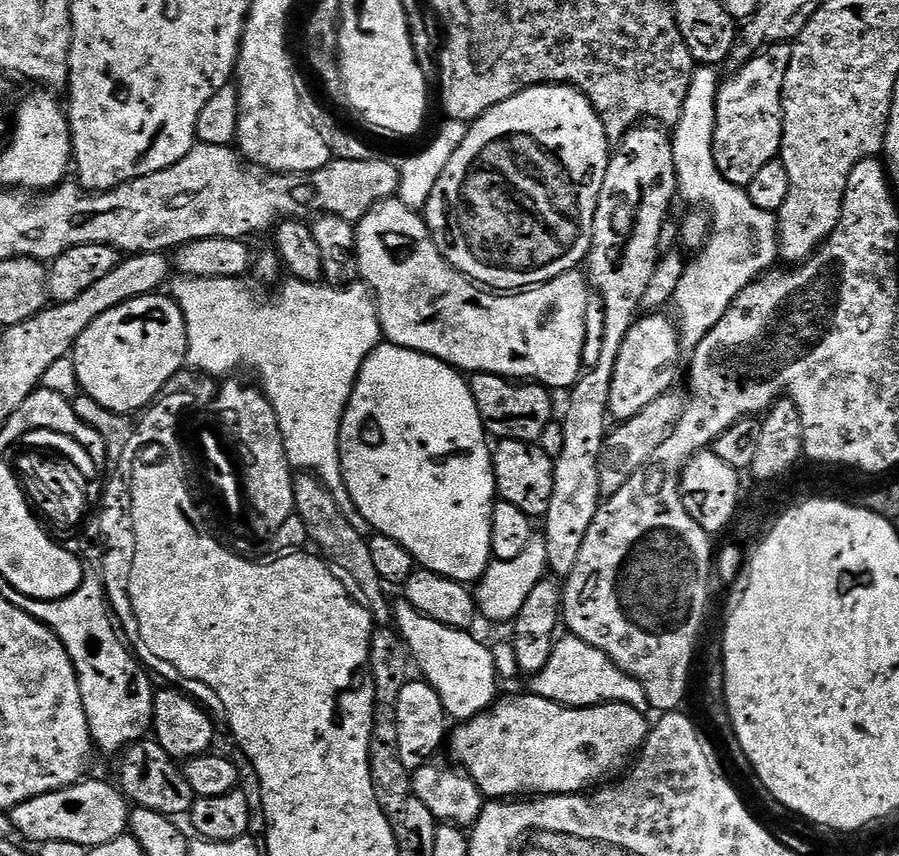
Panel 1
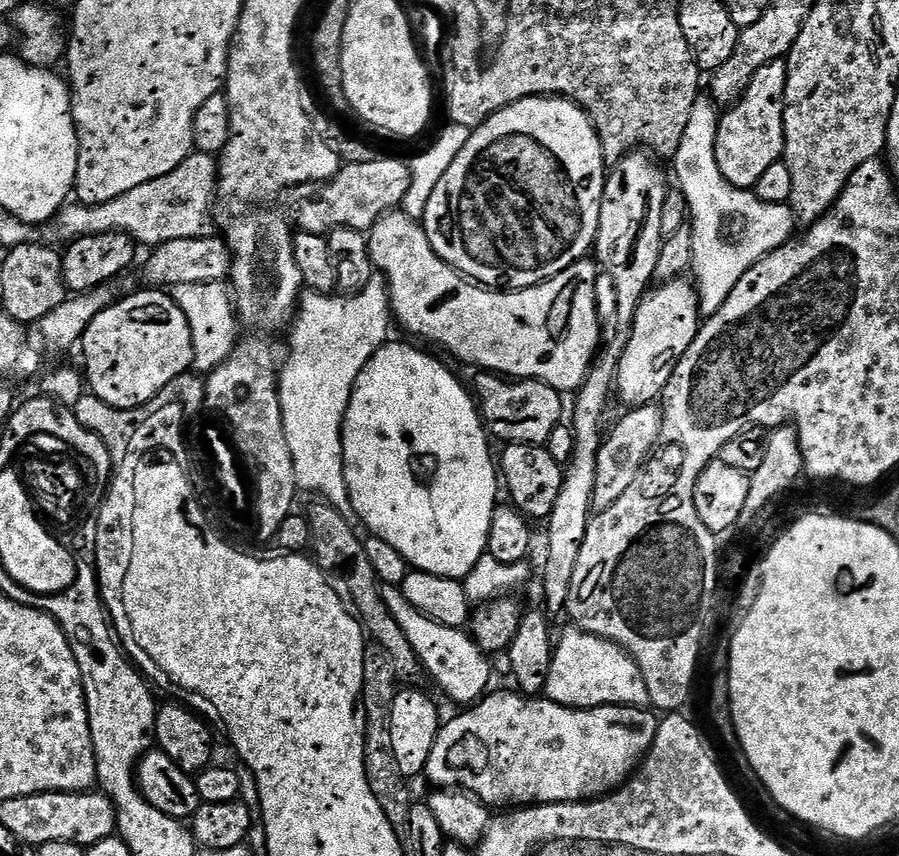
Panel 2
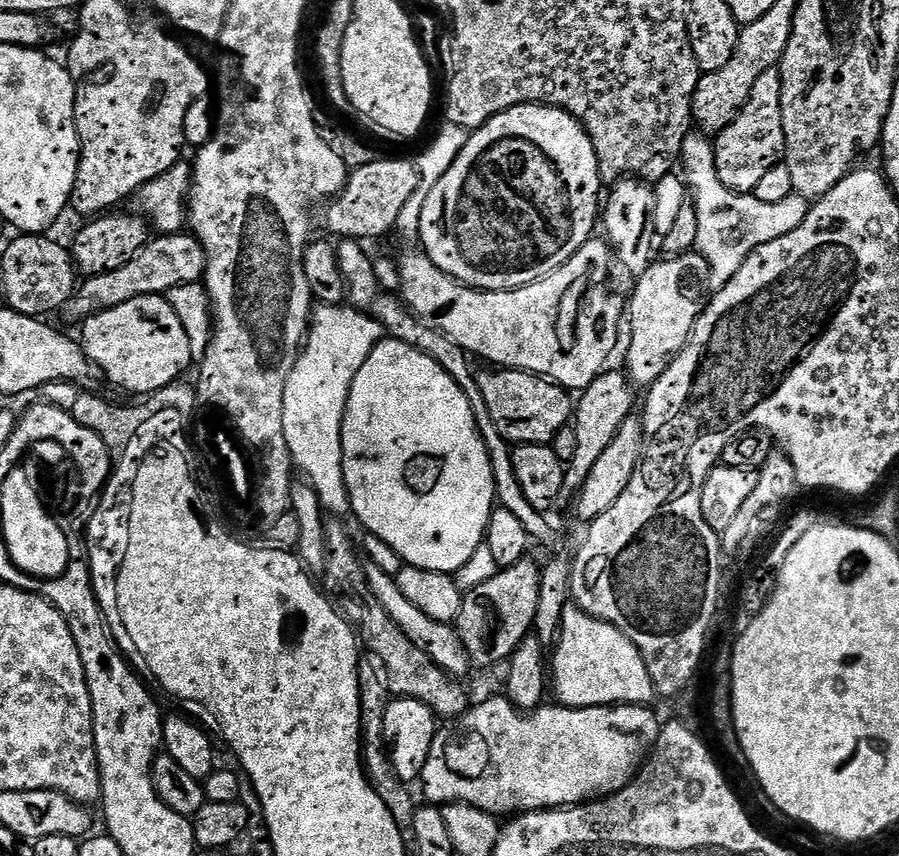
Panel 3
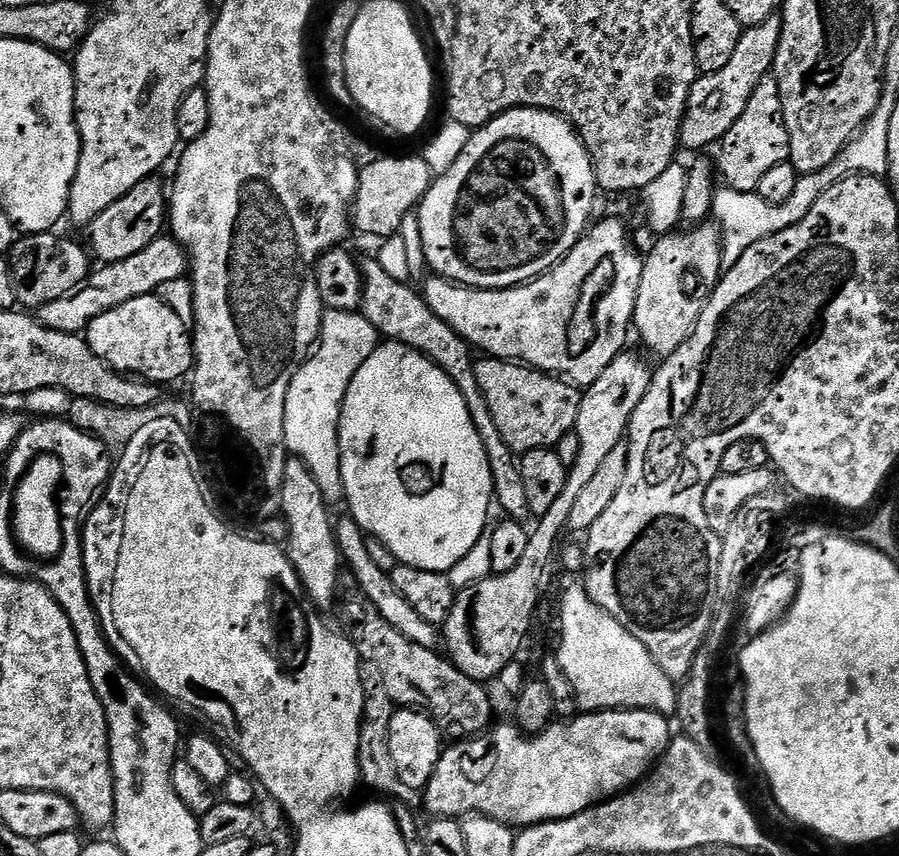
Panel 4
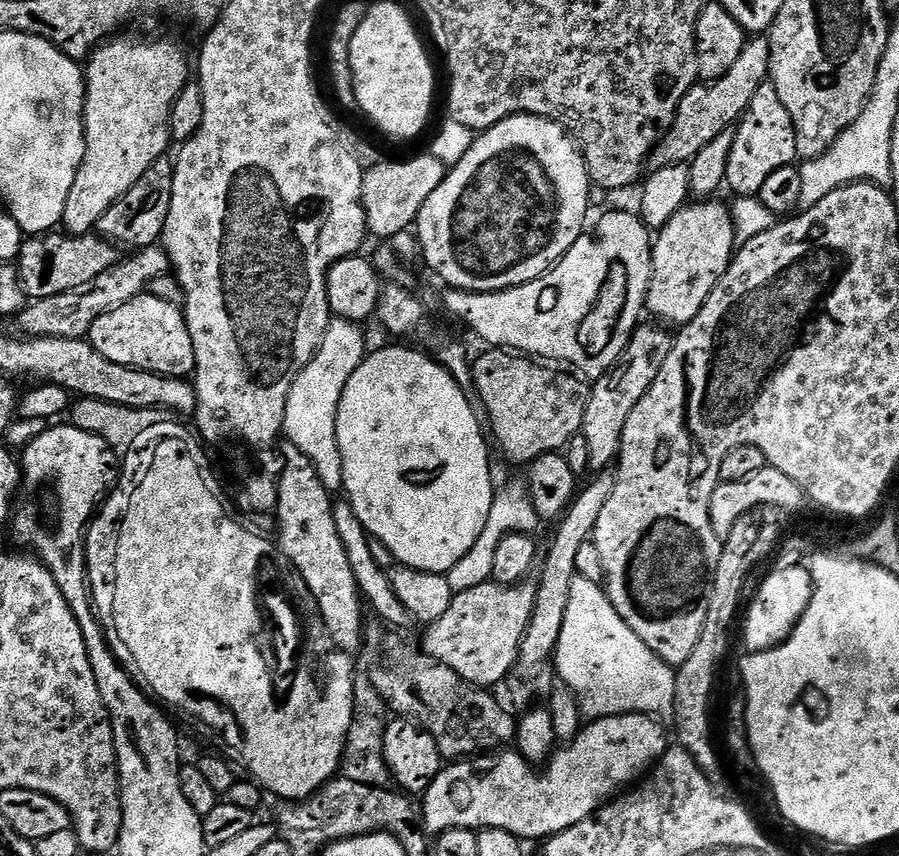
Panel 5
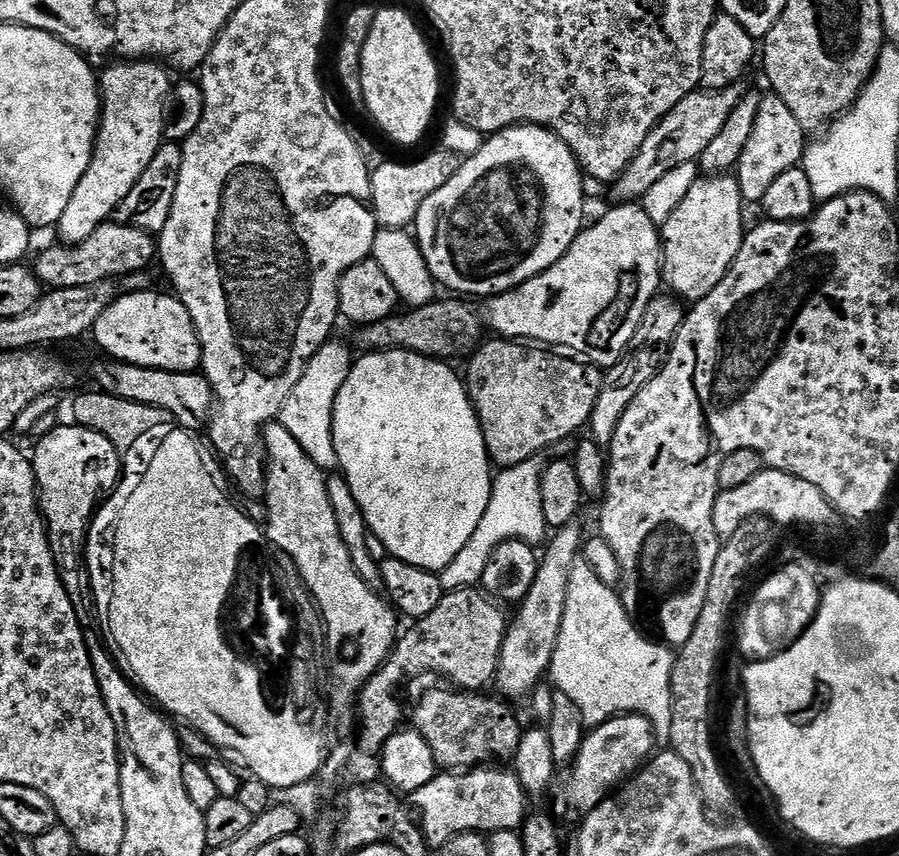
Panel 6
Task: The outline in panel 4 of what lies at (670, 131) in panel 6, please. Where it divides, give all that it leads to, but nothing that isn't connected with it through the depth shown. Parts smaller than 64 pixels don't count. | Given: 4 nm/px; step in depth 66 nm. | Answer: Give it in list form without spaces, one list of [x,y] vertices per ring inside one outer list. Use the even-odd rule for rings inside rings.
[[[774,15],[766,22],[745,27],[740,34],[740,41],[726,66],[722,70],[697,75],[694,86],[688,95],[688,105],[684,111],[684,121],[680,124],[681,149],[689,148],[696,152],[699,148],[719,145],[720,139],[728,133],[730,126],[742,118],[742,110],[746,110],[746,102],[750,102],[750,94],[758,87],[758,82],[766,78],[772,71],[772,63],[778,54],[780,41],[779,15]]]

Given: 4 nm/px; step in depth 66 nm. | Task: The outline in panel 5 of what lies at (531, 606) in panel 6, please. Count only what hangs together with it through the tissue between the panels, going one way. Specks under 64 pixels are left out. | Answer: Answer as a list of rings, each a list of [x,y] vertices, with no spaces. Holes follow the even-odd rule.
[[[600,474],[593,484],[588,484],[576,492],[567,511],[560,516],[555,525],[556,533],[552,536],[552,545],[544,556],[544,569],[536,580],[536,597],[534,608],[528,619],[528,628],[520,639],[519,655],[527,663],[542,662],[549,659],[555,653],[556,644],[559,641],[559,632],[562,628],[563,618],[566,614],[566,604],[569,601],[570,584],[572,577],[576,575],[576,555],[582,547],[582,542],[591,537],[593,530],[598,526],[598,514],[602,512],[602,506],[606,504],[606,498],[610,496],[613,477],[608,474]]]

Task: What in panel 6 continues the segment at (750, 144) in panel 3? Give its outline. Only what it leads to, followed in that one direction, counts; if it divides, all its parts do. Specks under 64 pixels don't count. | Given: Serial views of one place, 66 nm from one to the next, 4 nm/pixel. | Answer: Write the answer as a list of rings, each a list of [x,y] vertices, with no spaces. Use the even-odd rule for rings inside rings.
[[[775,94],[760,96],[758,114],[754,118],[754,130],[750,130],[750,138],[746,138],[746,146],[736,163],[734,175],[742,198],[749,205],[759,205],[766,198],[766,190],[770,190],[772,183],[786,170],[797,167],[804,159],[806,147],[806,130],[794,118],[790,106],[782,102]]]

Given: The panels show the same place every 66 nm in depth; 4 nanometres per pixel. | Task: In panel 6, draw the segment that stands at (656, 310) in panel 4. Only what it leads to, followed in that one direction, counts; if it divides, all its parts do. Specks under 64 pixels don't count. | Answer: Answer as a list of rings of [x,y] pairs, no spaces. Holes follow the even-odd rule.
[[[735,175],[698,178],[690,186],[690,194],[662,225],[662,284],[673,297],[687,302],[701,300],[726,278],[746,235],[744,208],[746,202]]]

